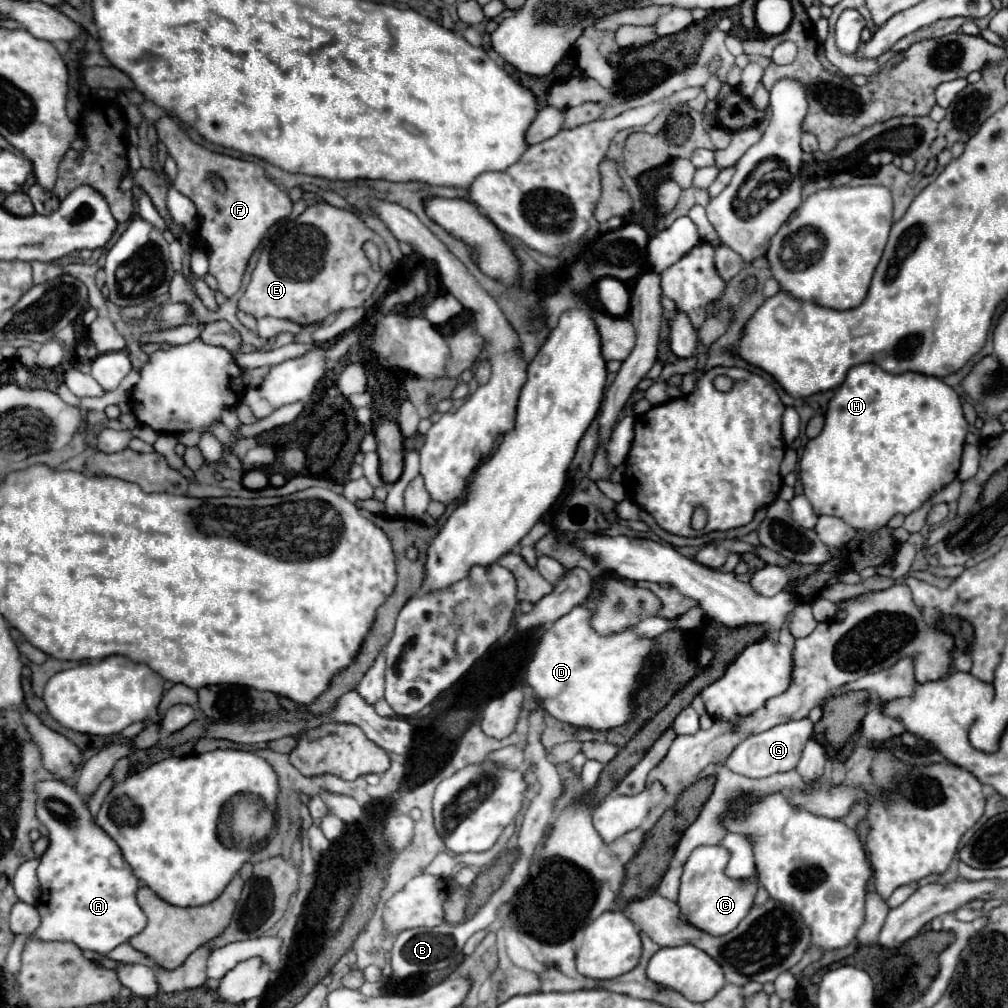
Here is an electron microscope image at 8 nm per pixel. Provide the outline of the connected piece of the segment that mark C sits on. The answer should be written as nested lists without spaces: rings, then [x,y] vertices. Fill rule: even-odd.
[[[720,845],[694,849],[688,861],[684,863],[684,873],[680,879],[680,897],[678,897],[680,919],[712,937],[722,937],[732,929],[736,929],[736,925],[752,909],[754,895],[758,889],[756,879],[746,881],[744,885],[728,879],[724,875],[726,863],[728,863],[728,851]]]

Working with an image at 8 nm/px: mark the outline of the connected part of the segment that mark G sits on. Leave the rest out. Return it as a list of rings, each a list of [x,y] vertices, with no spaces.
[[[800,719],[800,721],[788,721],[784,725],[776,725],[758,735],[750,735],[732,751],[726,765],[734,773],[740,773],[744,777],[768,777],[778,771],[790,771],[798,765],[802,749],[804,749],[804,741],[808,741],[813,729],[814,723],[810,719]]]

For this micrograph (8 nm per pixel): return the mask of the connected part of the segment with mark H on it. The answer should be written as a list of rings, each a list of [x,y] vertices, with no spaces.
[[[876,363],[856,365],[856,367],[852,367],[848,371],[846,381],[836,389],[834,397],[830,399],[826,415],[824,415],[824,429],[822,429],[822,433],[806,443],[804,453],[800,457],[800,481],[802,481],[802,487],[804,487],[804,495],[812,503],[812,509],[814,509],[816,515],[834,515],[834,517],[840,517],[842,521],[846,521],[848,525],[852,525],[854,529],[876,531],[876,529],[884,527],[898,513],[902,513],[902,515],[914,513],[926,501],[930,501],[936,493],[940,493],[950,481],[956,479],[958,469],[960,469],[960,457],[962,457],[962,447],[964,447],[966,433],[968,433],[968,423],[966,423],[966,419],[962,415],[960,397],[942,379],[928,377],[928,375],[922,375],[922,373],[912,373],[912,371],[894,375],[894,373],[888,373],[888,371],[880,369]]]

